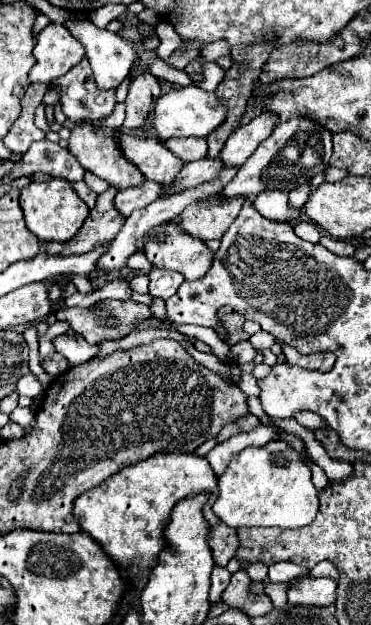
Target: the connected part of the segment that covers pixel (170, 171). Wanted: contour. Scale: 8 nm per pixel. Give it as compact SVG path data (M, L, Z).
M122 130L120 144L130 162L134 162L146 178L152 178L162 184L162 190L168 188L176 174L182 170L184 162L176 158L168 148L164 148L154 138L140 138L132 132Z

